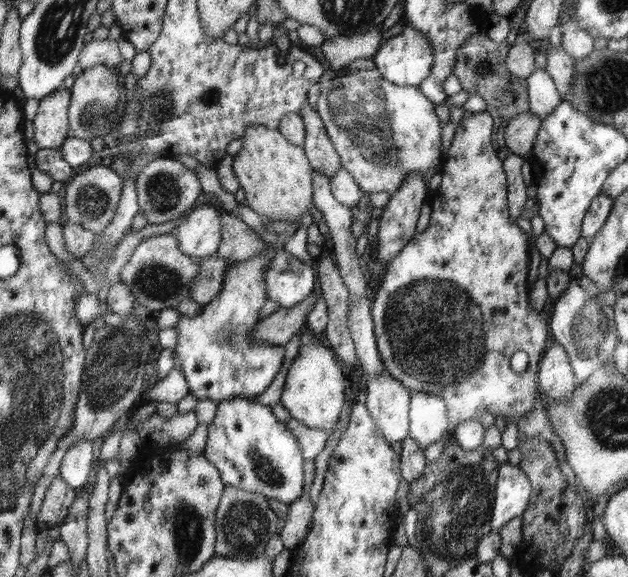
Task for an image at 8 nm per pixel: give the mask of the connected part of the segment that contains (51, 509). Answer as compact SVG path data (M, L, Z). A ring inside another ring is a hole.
M60 476L55 477L46 490L36 522L47 523L50 528L63 524L77 490L70 487Z

